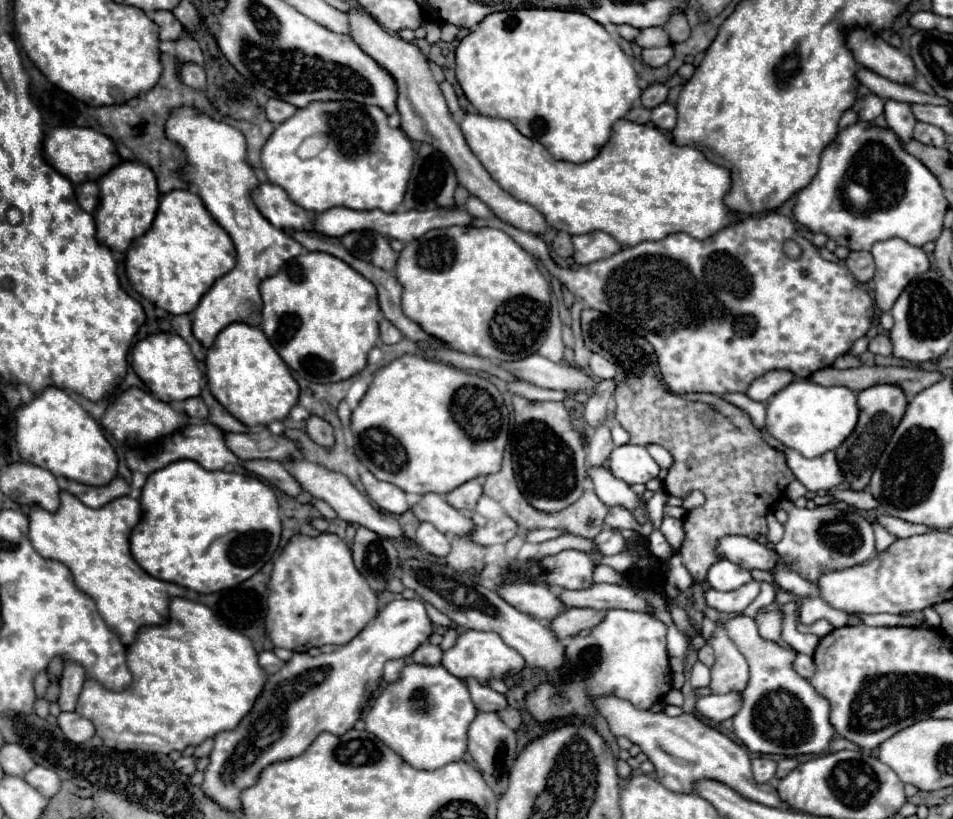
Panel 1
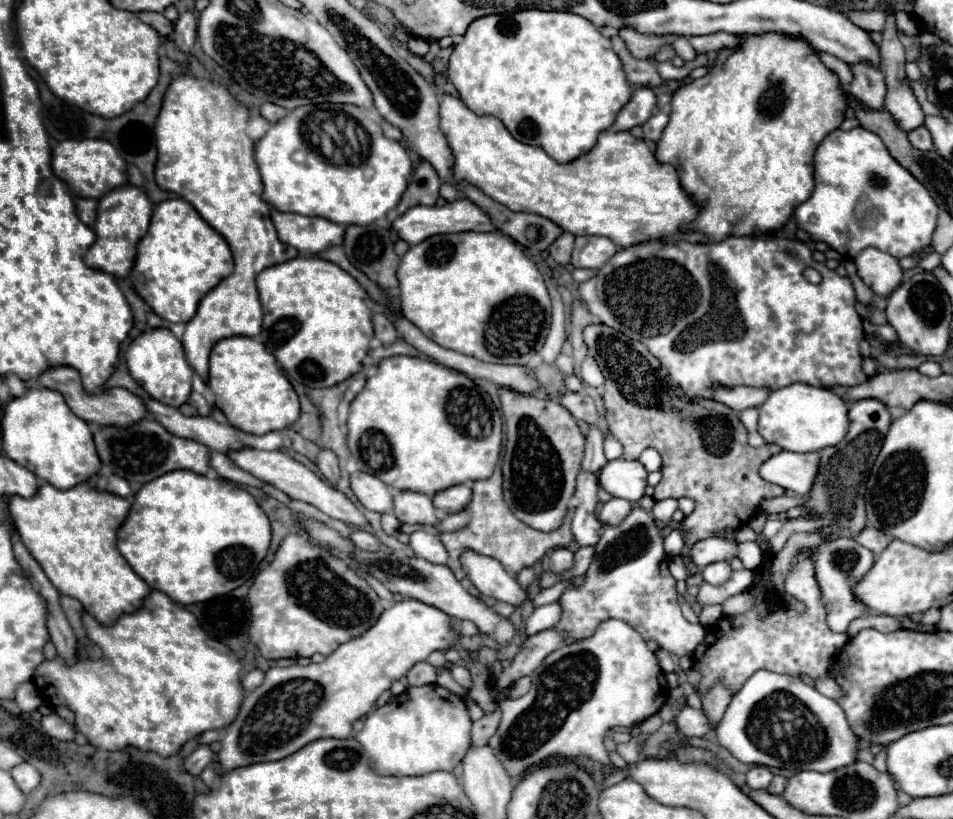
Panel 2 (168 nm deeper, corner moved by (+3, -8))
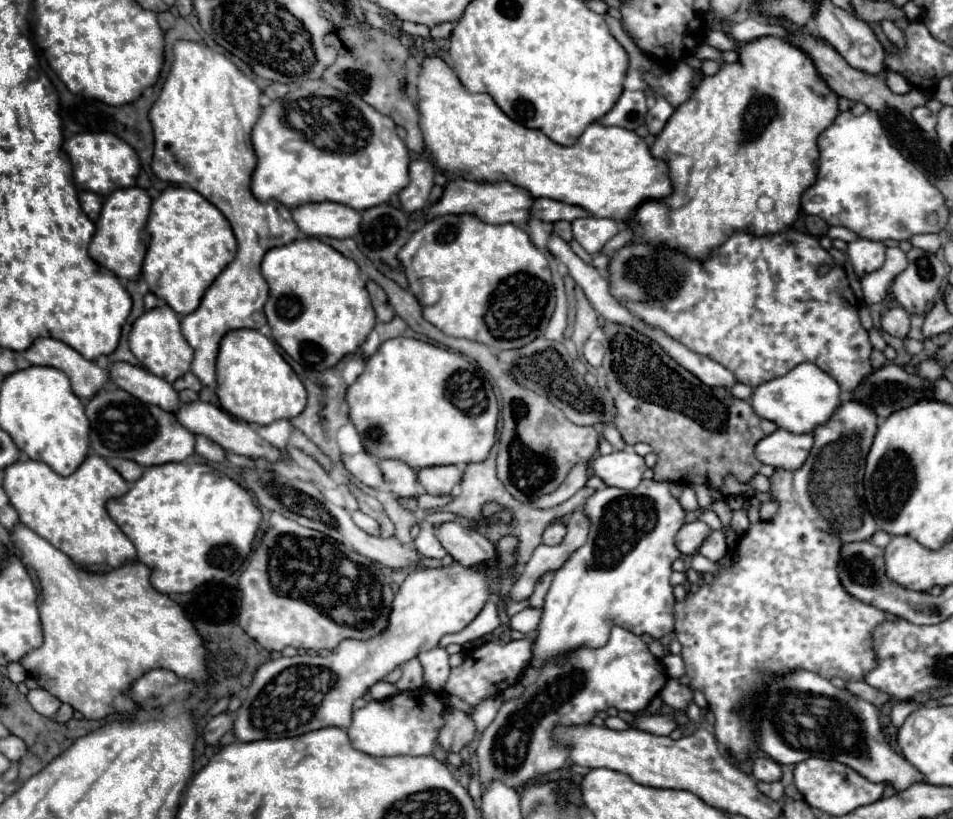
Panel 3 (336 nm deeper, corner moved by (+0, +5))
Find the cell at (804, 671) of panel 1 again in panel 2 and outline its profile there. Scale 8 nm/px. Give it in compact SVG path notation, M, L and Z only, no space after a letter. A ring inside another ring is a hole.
M822 678L822 680L816 680L816 690L822 692L824 696L830 696L834 700L842 698L842 688L832 680L832 678Z

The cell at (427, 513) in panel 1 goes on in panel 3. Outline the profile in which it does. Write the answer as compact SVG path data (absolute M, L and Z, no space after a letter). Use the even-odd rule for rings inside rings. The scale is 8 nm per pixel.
M379 459L379 465L385 477L385 489L397 497L419 497L427 493L417 483L417 473L409 465L395 459Z

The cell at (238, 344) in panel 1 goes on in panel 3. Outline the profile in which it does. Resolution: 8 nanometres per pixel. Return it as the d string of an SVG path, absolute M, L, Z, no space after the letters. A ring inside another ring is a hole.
M235 329L221 339L217 355L217 397L229 415L255 425L293 419L305 409L307 401L303 383L281 357L273 339L255 329Z

